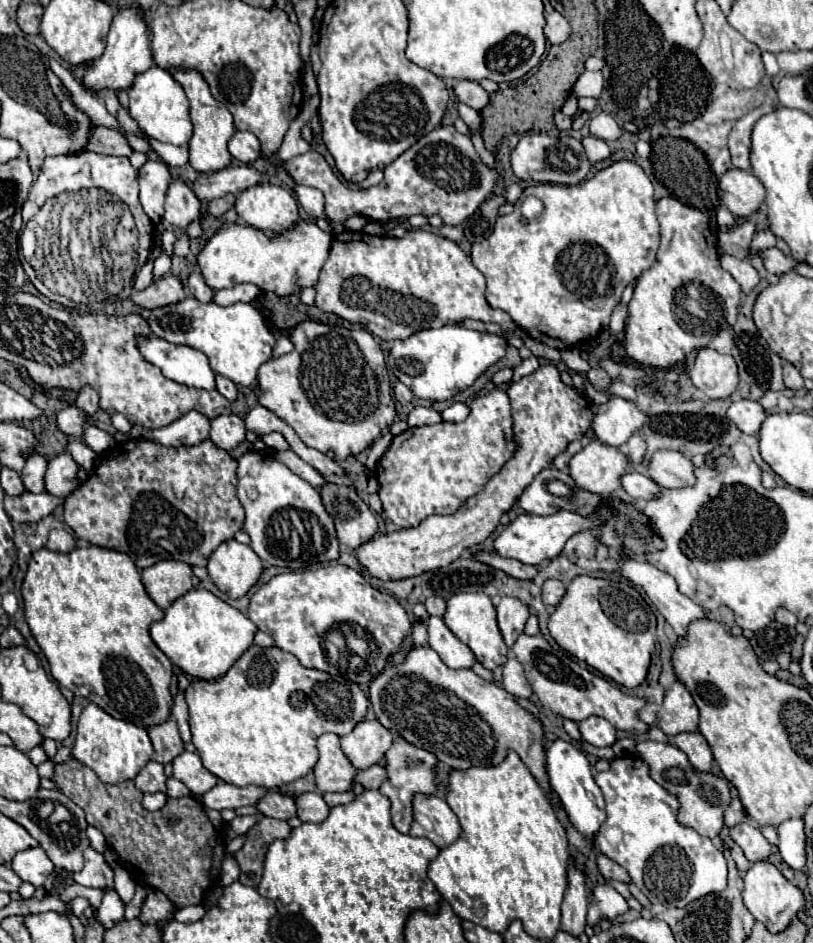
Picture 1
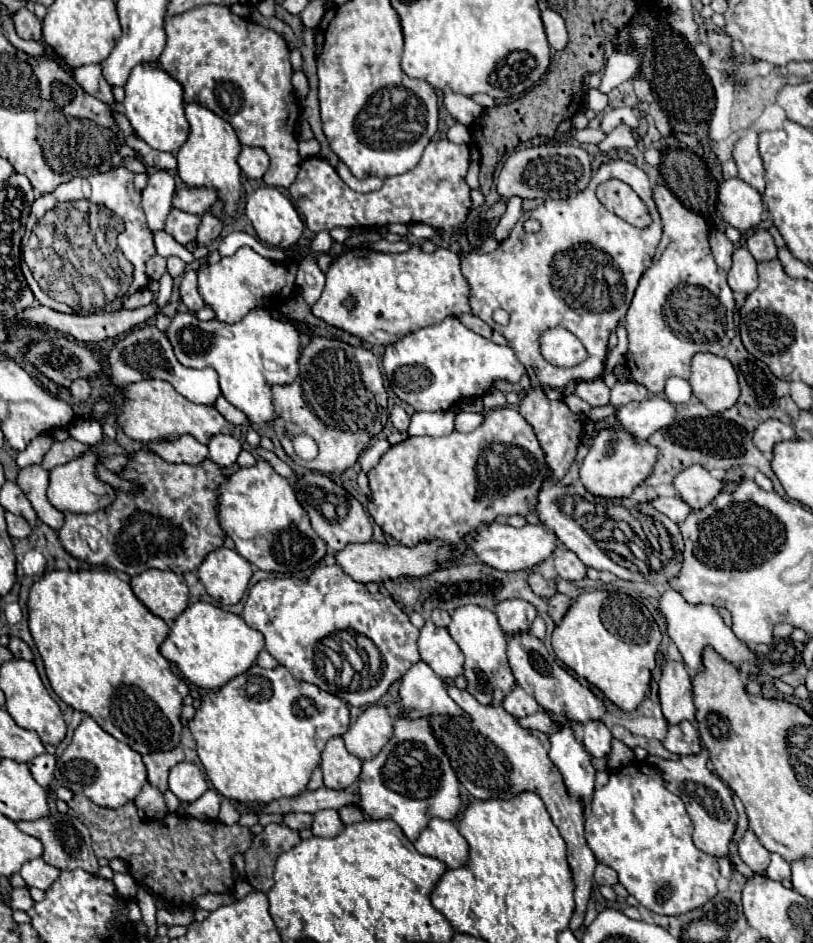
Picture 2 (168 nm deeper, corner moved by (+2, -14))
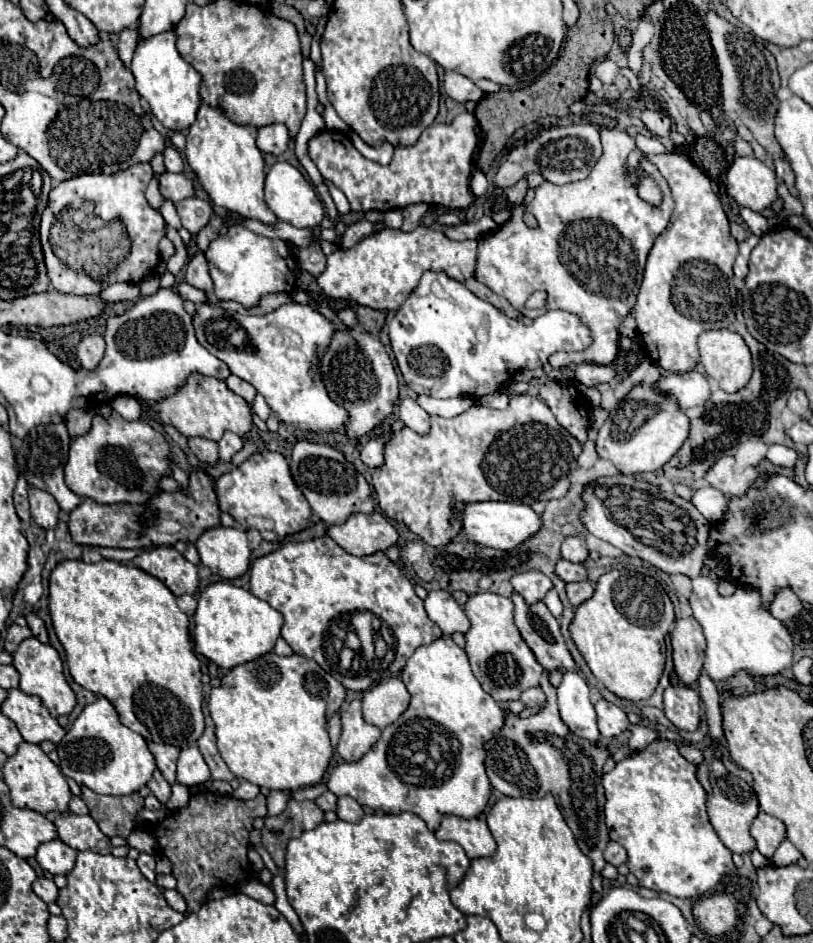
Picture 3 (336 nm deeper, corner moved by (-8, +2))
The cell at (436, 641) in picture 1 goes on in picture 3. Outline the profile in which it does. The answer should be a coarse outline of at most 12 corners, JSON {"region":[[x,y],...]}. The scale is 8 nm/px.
{"region":[[429,592],[425,610],[445,636],[467,634],[465,612],[449,592]]}

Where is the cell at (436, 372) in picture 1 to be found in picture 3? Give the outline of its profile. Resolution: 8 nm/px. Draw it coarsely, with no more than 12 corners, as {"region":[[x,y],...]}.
{"region":[[443,272],[423,274],[389,338],[433,398],[497,392],[593,342],[577,314],[525,326]]}

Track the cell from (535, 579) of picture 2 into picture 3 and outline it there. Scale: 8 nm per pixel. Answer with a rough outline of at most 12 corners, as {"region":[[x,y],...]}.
{"region":[[557,560],[555,572],[563,582],[587,578],[583,564]]}

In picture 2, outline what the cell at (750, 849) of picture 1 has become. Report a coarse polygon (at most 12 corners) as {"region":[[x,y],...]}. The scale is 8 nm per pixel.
{"region":[[751,830],[739,840],[739,856],[755,874],[769,866],[769,850]]}

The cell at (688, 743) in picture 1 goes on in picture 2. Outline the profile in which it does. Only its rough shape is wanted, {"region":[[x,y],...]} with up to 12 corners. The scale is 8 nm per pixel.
{"region":[[669,724],[663,746],[687,756],[701,750],[695,726]]}

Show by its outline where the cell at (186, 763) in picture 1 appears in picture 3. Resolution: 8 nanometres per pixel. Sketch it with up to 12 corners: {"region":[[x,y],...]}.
{"region":[[197,746],[181,750],[177,782],[197,786],[211,780]]}

